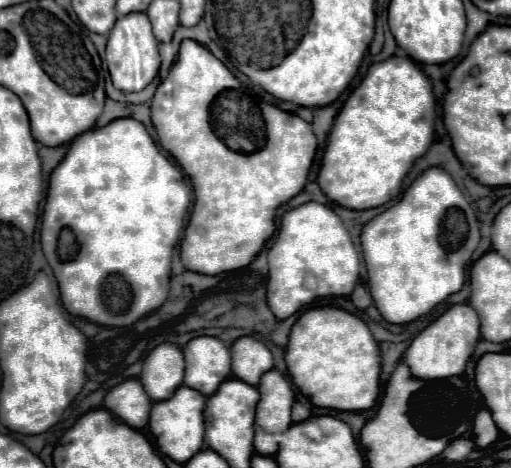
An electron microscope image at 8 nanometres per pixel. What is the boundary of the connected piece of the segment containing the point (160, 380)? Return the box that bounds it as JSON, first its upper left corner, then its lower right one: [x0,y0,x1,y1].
[140,342,184,400]

